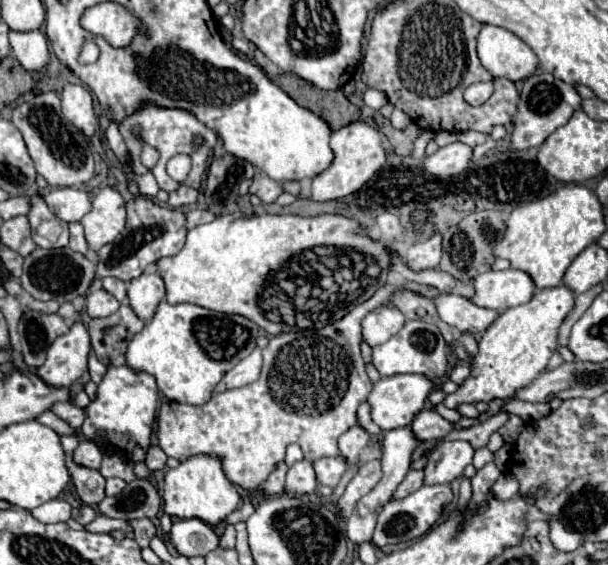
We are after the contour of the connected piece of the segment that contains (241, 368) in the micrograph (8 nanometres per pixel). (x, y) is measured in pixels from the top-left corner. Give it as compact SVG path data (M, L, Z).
M257 347L249 357L245 357L241 363L237 363L231 371L223 375L223 379L215 385L213 393L223 393L227 389L249 385L259 379L259 373L261 373L261 349Z

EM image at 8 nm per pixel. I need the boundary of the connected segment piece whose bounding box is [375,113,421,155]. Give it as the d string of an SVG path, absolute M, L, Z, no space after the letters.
M375 115L375 123L377 123L377 127L385 133L385 137L389 139L389 143L393 145L393 151L397 153L397 155L411 155L411 151L413 151L413 139L419 135L419 127L417 125L409 125L405 131L399 131L399 129L395 129L391 123L389 123L389 119L385 119L383 115Z

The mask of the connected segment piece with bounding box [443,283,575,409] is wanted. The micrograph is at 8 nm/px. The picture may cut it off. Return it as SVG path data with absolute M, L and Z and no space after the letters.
M567 285L547 287L533 295L525 305L511 307L503 311L493 325L483 333L479 343L479 353L473 359L471 377L459 385L459 389L443 399L443 405L455 409L459 403L491 401L495 397L507 399L525 385L529 385L549 363L557 349L557 337L561 323L569 317L575 307L575 293Z

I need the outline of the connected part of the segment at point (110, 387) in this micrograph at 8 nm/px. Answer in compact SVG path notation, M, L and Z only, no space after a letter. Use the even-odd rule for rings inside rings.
M109 367L101 385L97 387L97 399L89 403L85 409L85 423L81 427L81 433L87 439L95 439L95 433L103 429L107 433L107 441L113 449L119 449L123 455L131 455L131 449L135 445L141 445L143 449L149 447L149 437L155 421L157 411L157 399L159 389L153 375L147 375L143 371L131 371L131 367Z

